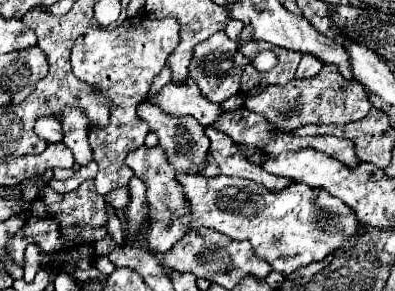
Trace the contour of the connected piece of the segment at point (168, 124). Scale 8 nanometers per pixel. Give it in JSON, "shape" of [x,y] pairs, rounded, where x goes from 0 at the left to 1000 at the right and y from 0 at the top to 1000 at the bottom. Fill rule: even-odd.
{"shape":[[[380,354],[354,361],[349,395],[380,430],[380,450],[390,450],[405,471],[405,505],[425,526],[425,553],[451,595],[496,595],[501,581],[516,574],[516,540],[527,526],[532,485],[516,464],[516,436],[496,423],[491,402],[435,402],[410,388],[405,375],[395,375],[395,361]]]}

